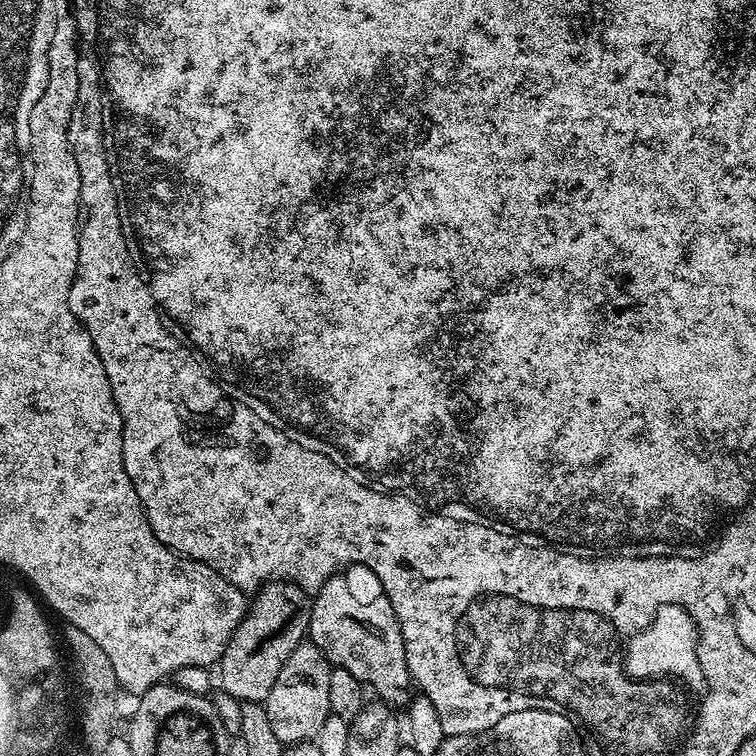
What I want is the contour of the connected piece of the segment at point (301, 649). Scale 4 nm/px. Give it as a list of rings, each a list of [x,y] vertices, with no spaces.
[[[301,642],[283,663],[274,687],[264,701],[274,736],[281,744],[291,746],[318,737],[329,710],[330,674],[332,666],[311,642]]]

